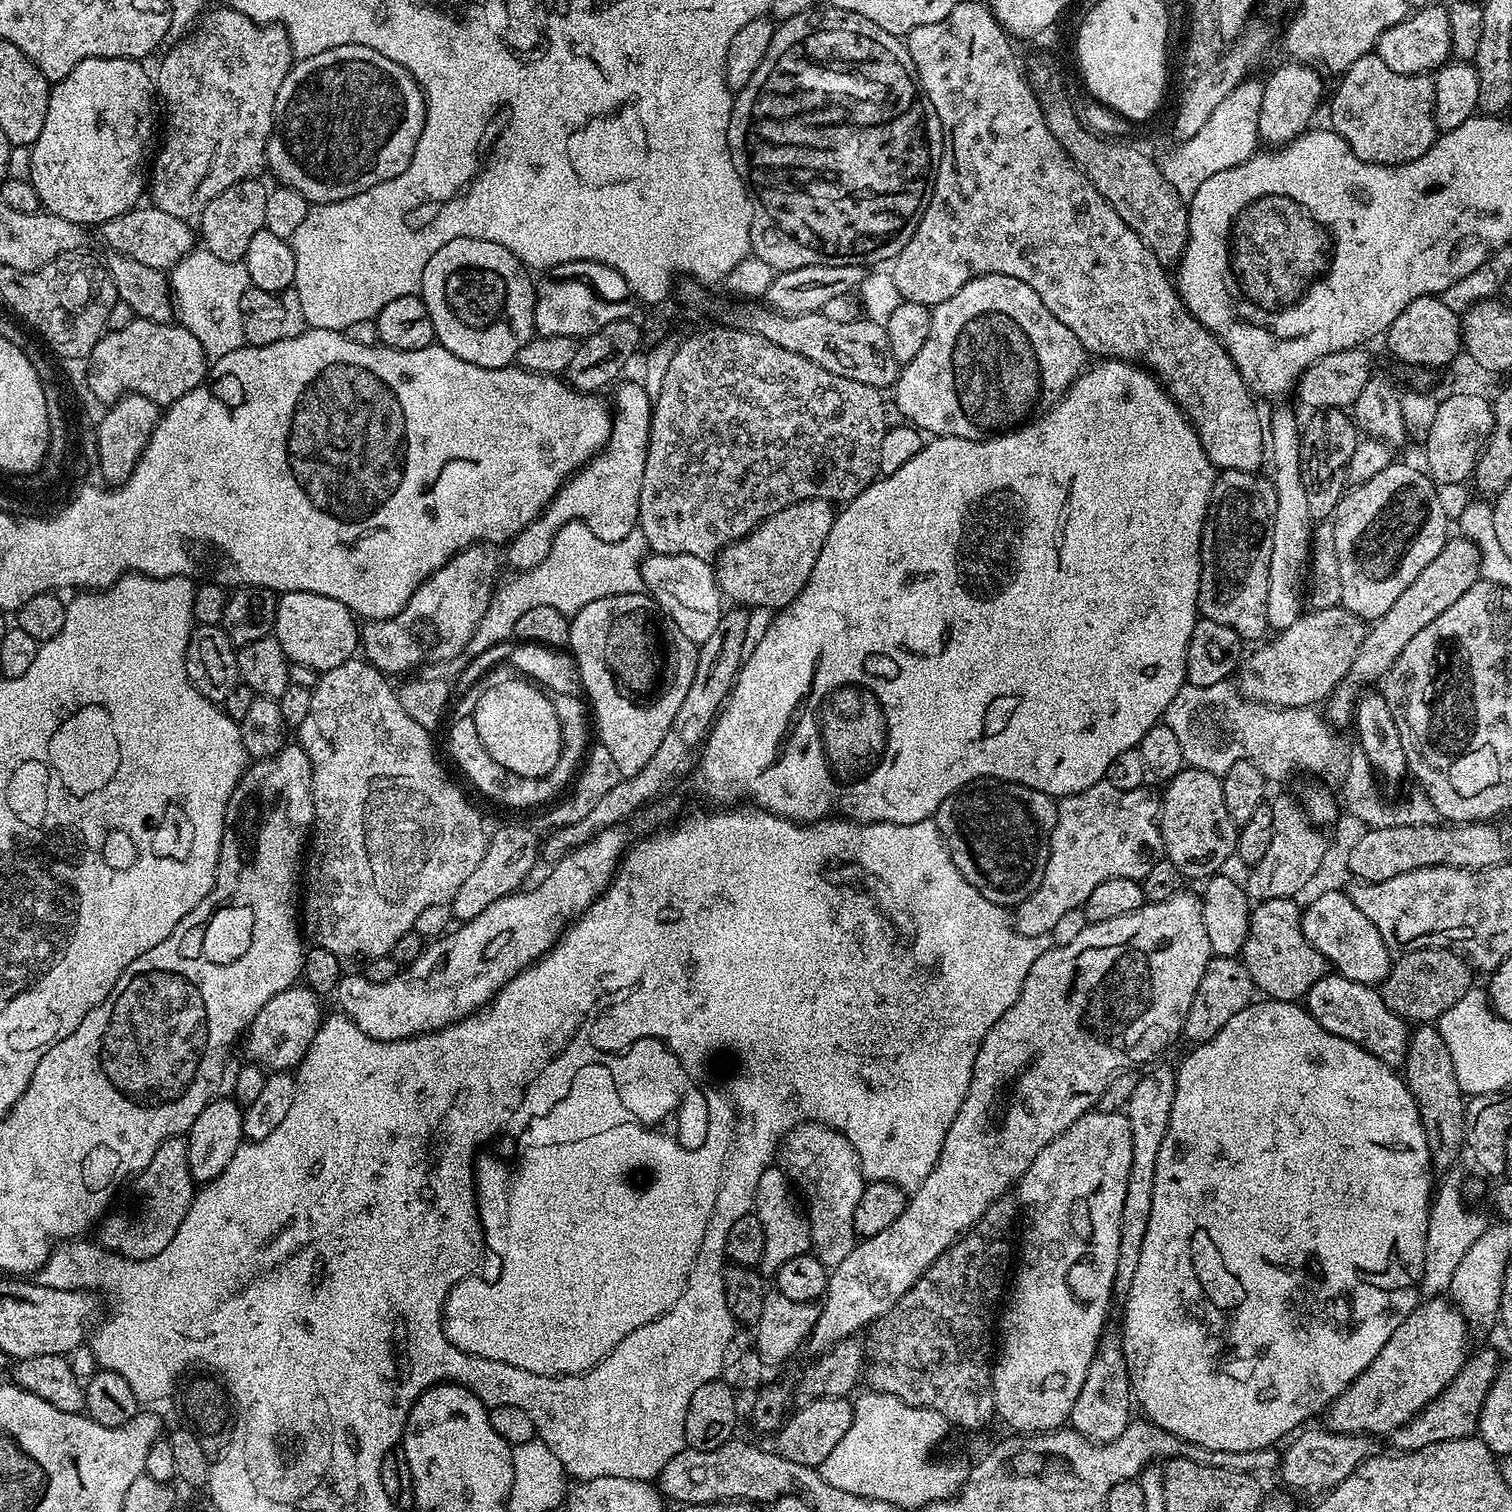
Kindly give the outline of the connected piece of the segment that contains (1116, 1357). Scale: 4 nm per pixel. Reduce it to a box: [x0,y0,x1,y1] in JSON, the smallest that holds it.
[1070,1330,1134,1444]

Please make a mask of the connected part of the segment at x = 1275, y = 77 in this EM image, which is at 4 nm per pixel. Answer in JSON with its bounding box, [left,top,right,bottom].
[1258,62,1320,146]

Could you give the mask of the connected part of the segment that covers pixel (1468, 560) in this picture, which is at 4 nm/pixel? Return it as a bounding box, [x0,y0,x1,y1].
[1328,539,1481,726]

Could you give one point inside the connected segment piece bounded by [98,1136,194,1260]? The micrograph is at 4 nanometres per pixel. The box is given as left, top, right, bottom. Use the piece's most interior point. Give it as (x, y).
(162, 1194)

